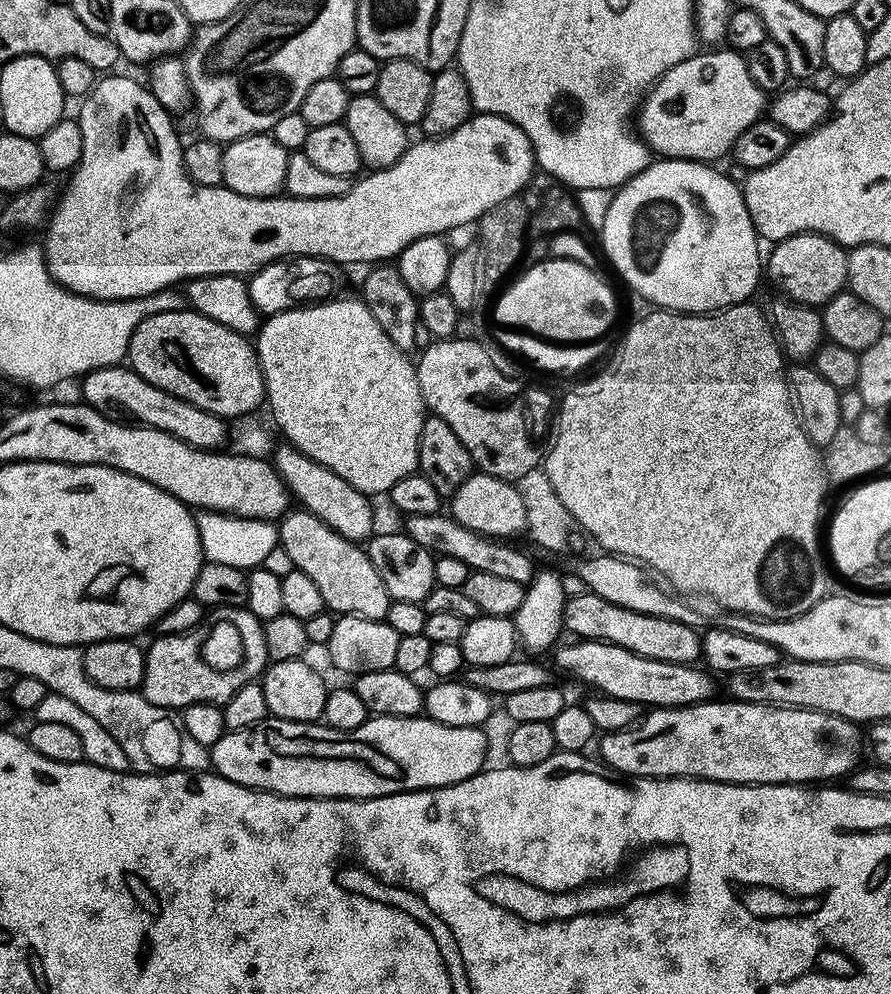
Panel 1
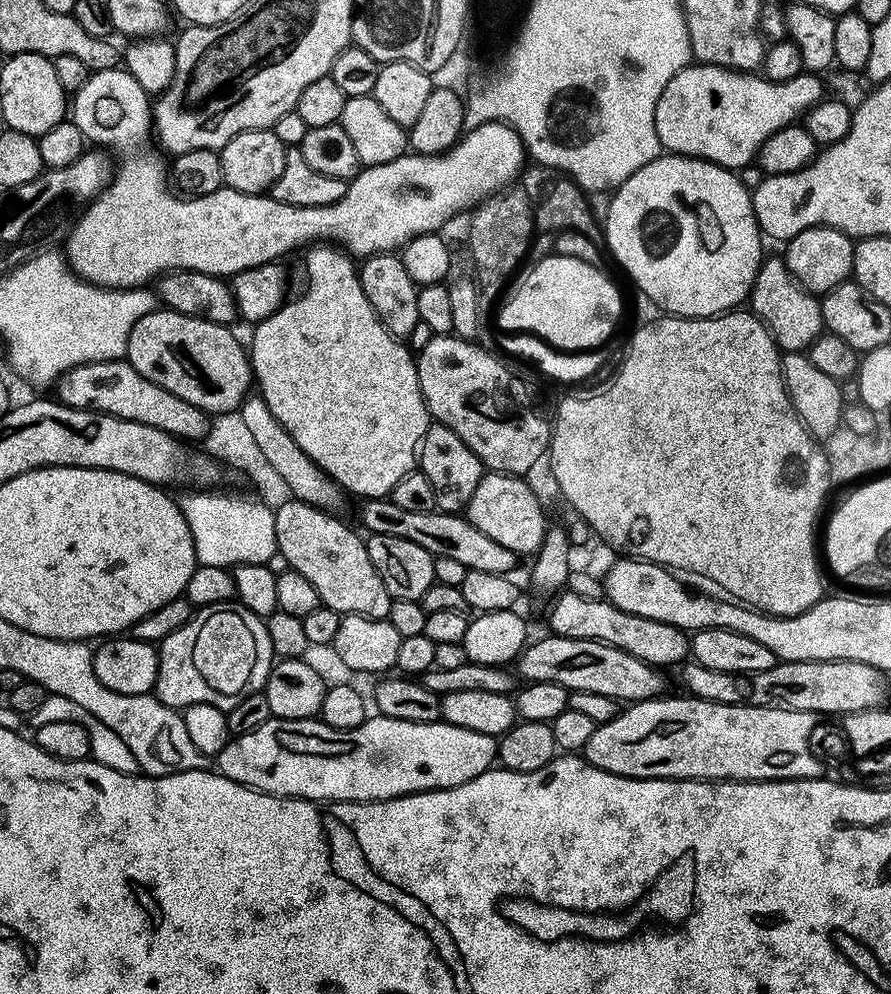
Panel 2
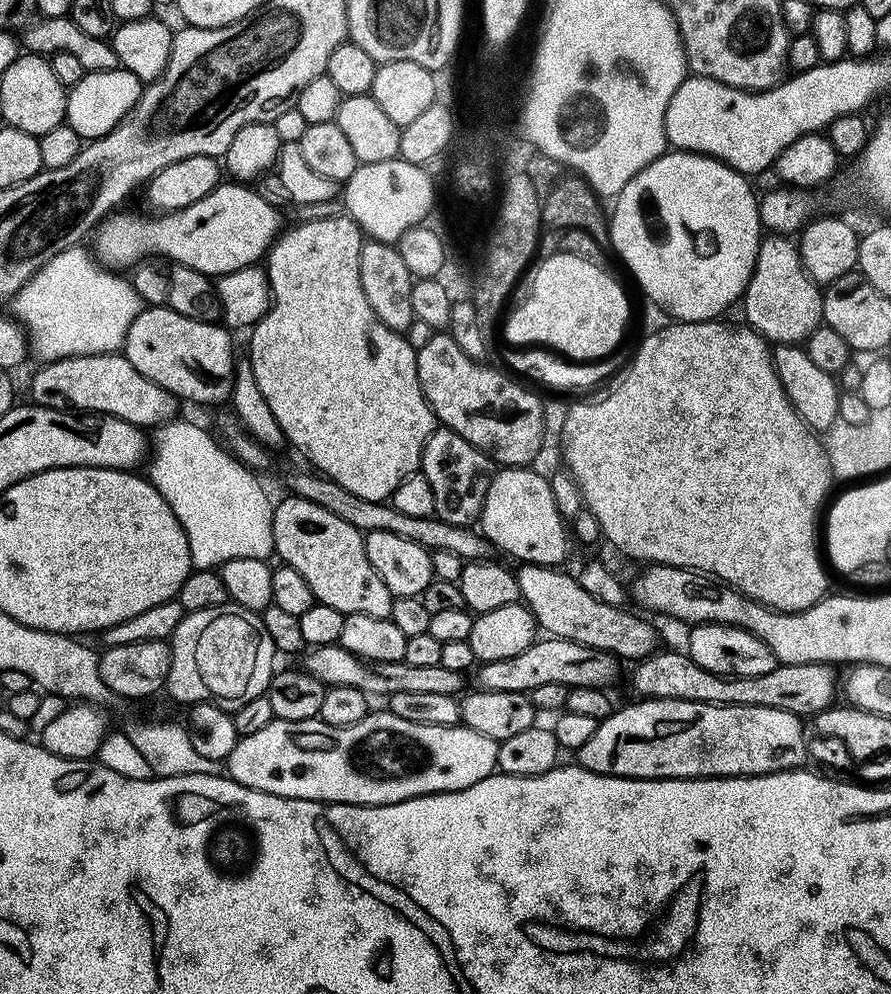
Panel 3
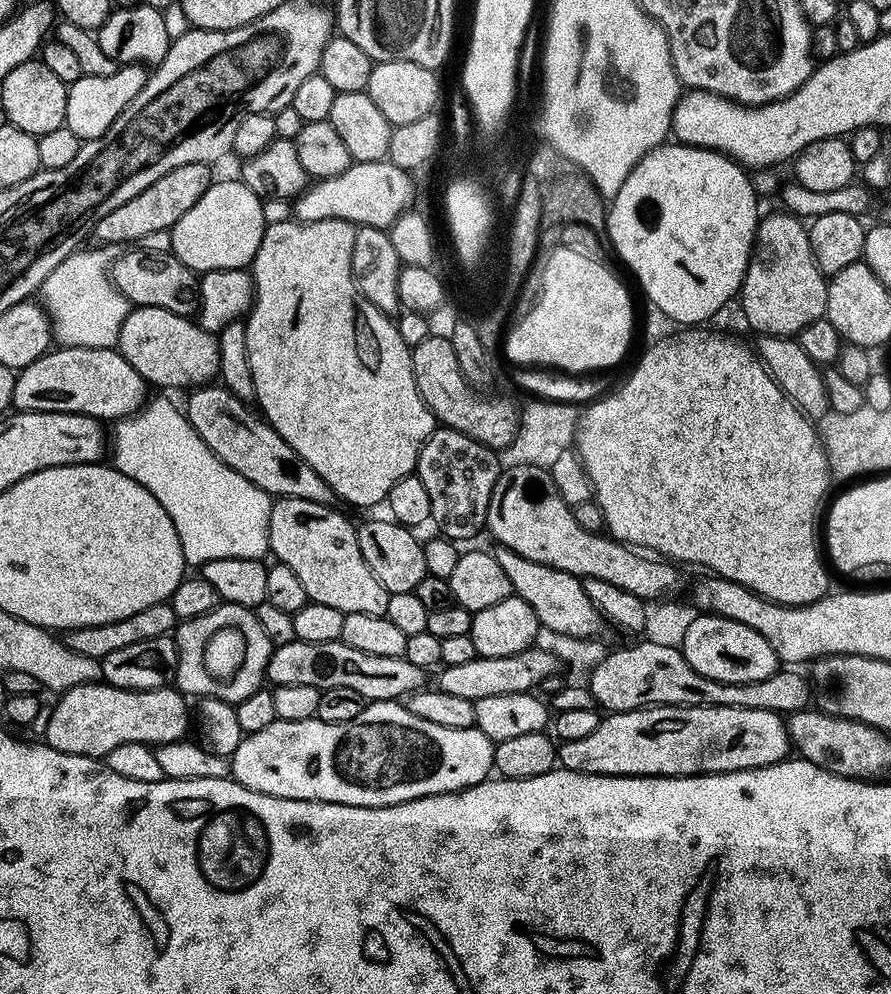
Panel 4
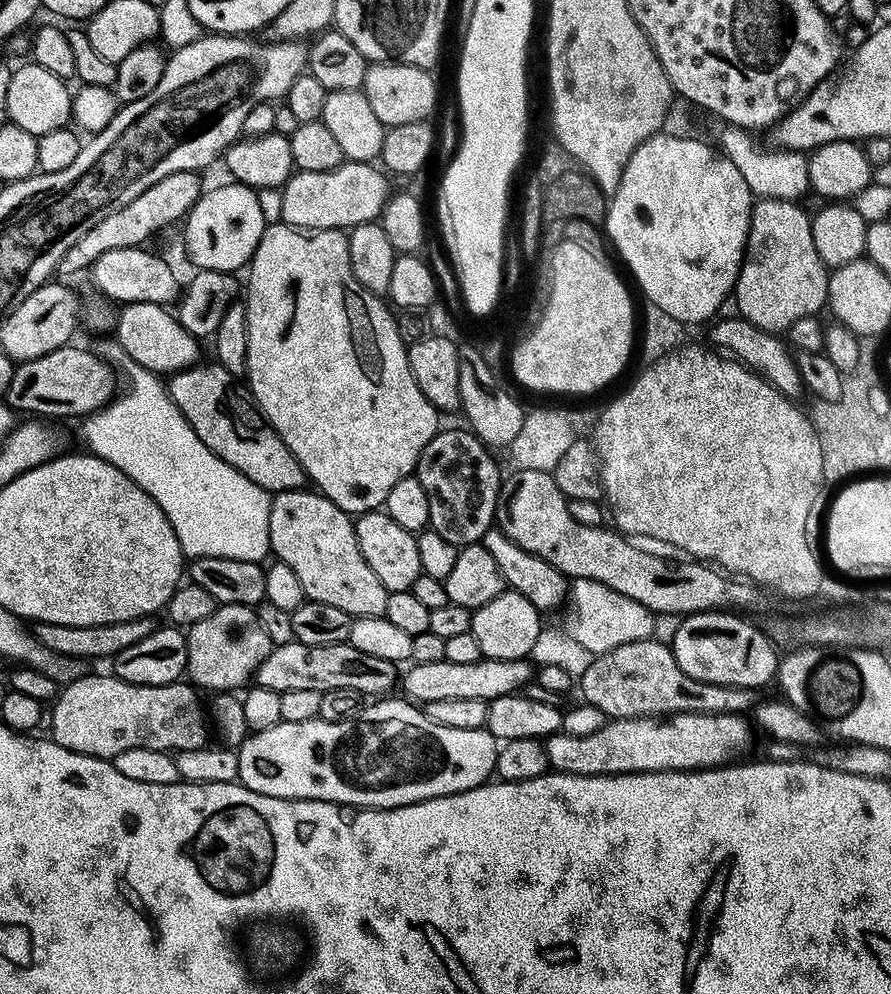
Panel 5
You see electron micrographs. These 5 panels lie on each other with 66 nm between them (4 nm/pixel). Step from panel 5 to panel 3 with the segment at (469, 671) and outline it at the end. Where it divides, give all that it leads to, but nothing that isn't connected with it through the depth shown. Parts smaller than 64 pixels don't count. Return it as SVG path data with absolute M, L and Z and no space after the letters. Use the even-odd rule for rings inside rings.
M537 638L533 644L526 646L522 654L514 658L502 658L481 663L475 669L475 687L486 692L523 692L531 694L540 686L550 683L562 683L570 688L594 686L604 688L616 676L617 657L578 642L557 640L555 638Z

